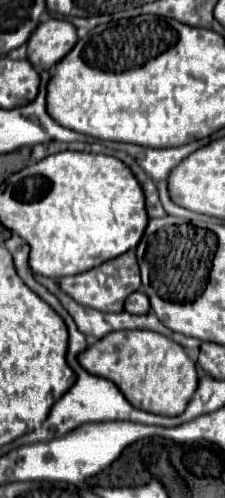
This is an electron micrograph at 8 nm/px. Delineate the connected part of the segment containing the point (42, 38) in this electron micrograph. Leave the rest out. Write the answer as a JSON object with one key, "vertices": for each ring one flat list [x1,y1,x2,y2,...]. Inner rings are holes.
{"vertices":[[49,19,39,23,37,31,29,37,27,59,35,69,53,69,75,43,77,33,71,23]]}

